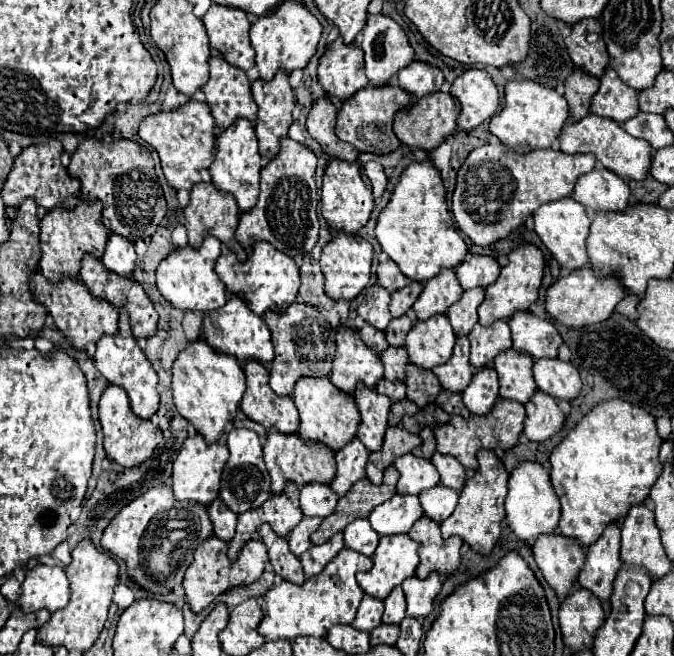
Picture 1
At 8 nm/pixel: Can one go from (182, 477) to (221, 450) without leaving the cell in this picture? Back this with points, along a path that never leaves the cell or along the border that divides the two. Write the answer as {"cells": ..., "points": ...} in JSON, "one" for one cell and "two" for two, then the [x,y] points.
{"cells":"one","points":[[212,452]]}

